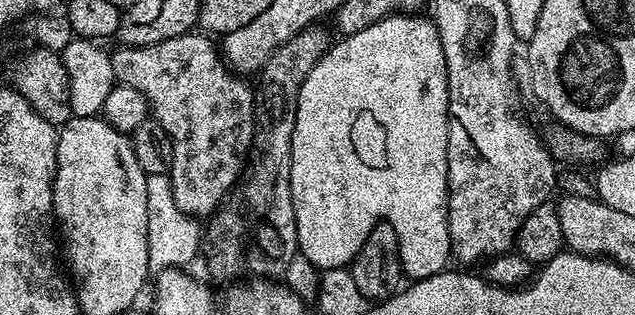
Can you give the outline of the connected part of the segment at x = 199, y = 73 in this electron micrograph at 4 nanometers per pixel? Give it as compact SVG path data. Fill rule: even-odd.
M188 33L181 37L169 37L169 41L157 41L153 45L145 45L144 47L124 47L116 46L116 51L110 52L111 64L113 65L113 73L116 80L122 86L137 89L147 99L150 118L161 125L161 129L165 129L165 133L169 133L169 141L173 145L173 157L171 158L171 188L173 189L173 201L177 201L177 209L181 209L192 217L207 217L219 208L219 204L227 198L227 194L231 192L231 188L239 182L243 169L247 161L247 155L251 152L251 142L255 136L255 92L252 84L248 82L244 76L234 72L227 66L222 54L210 43L212 40L206 34Z

